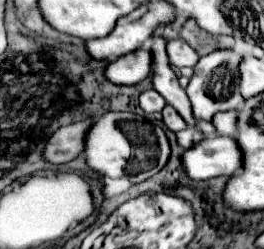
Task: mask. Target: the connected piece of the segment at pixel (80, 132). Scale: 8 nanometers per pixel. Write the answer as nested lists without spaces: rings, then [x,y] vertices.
[[[90,117],[80,123],[58,129],[58,133],[54,133],[54,137],[50,137],[50,141],[46,143],[46,149],[44,149],[46,161],[62,165],[76,159],[84,149],[84,139],[92,125],[94,125],[94,119]]]

